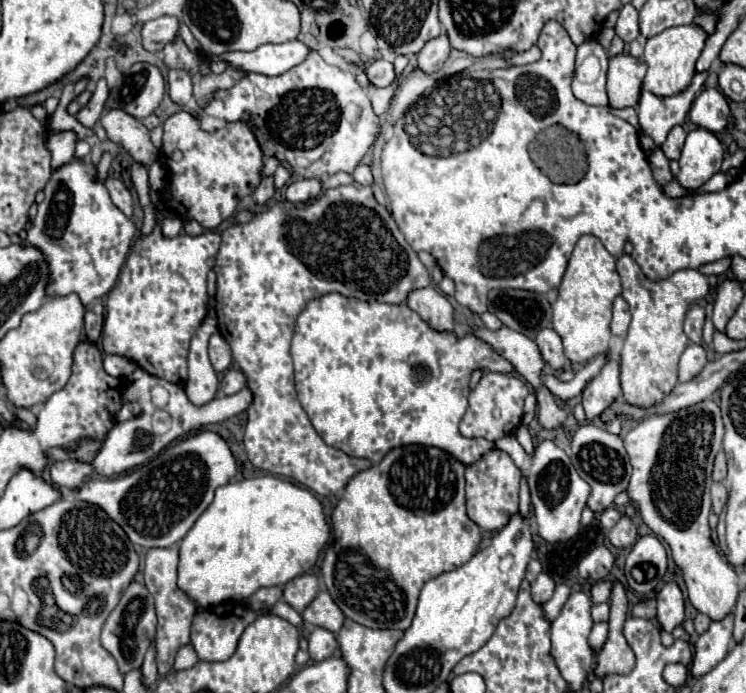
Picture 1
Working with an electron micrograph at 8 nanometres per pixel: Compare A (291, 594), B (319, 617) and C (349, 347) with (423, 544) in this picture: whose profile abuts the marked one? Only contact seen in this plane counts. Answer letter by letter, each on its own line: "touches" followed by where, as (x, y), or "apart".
A: touches (321, 580)
B: touches (335, 602)
C: touches (424, 445)

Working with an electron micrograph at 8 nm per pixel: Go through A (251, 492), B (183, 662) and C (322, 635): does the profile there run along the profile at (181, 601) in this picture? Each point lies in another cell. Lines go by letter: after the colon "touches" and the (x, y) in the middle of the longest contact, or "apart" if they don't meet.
A: touches (176, 580)
B: touches (177, 653)
C: apart

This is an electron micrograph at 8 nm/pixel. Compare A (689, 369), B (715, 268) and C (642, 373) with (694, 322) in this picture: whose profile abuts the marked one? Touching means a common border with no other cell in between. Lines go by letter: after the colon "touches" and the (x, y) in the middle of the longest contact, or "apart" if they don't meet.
A: touches (695, 342)
B: apart
C: touches (684, 320)

